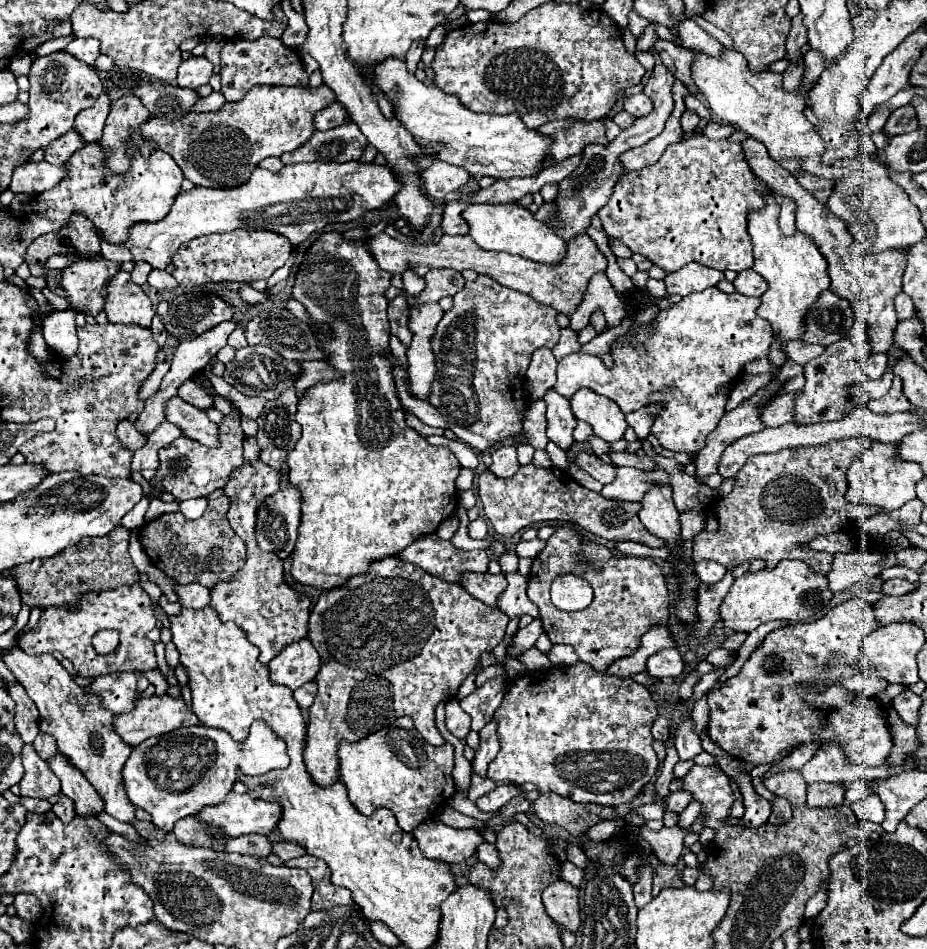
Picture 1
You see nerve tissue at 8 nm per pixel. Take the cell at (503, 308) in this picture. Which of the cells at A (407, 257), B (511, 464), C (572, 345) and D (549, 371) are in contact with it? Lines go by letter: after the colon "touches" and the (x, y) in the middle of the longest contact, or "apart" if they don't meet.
A: touches (519, 291)
B: touches (505, 440)
C: touches (558, 338)
D: touches (528, 366)

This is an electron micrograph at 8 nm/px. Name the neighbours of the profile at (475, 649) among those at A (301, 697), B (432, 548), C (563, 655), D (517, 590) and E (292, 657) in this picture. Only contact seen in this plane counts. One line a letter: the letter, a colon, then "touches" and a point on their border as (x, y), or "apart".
A: touches (315, 694)
B: touches (426, 570)
C: apart
D: touches (502, 611)
E: touches (318, 655)

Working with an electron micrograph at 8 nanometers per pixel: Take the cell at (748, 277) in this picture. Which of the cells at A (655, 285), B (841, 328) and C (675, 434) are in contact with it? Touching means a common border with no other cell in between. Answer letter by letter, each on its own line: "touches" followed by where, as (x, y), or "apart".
A: apart
B: apart
C: touches (747, 295)

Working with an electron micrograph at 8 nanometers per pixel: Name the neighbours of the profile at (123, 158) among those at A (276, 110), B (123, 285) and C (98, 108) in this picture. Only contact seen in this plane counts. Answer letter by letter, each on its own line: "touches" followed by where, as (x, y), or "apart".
A: touches (144, 136)
B: apart
C: touches (105, 120)

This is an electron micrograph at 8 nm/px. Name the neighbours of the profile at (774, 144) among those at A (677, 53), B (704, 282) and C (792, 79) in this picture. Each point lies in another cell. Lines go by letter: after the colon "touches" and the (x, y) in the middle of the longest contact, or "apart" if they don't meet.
A: touches (690, 72)
B: apart
C: touches (796, 88)

